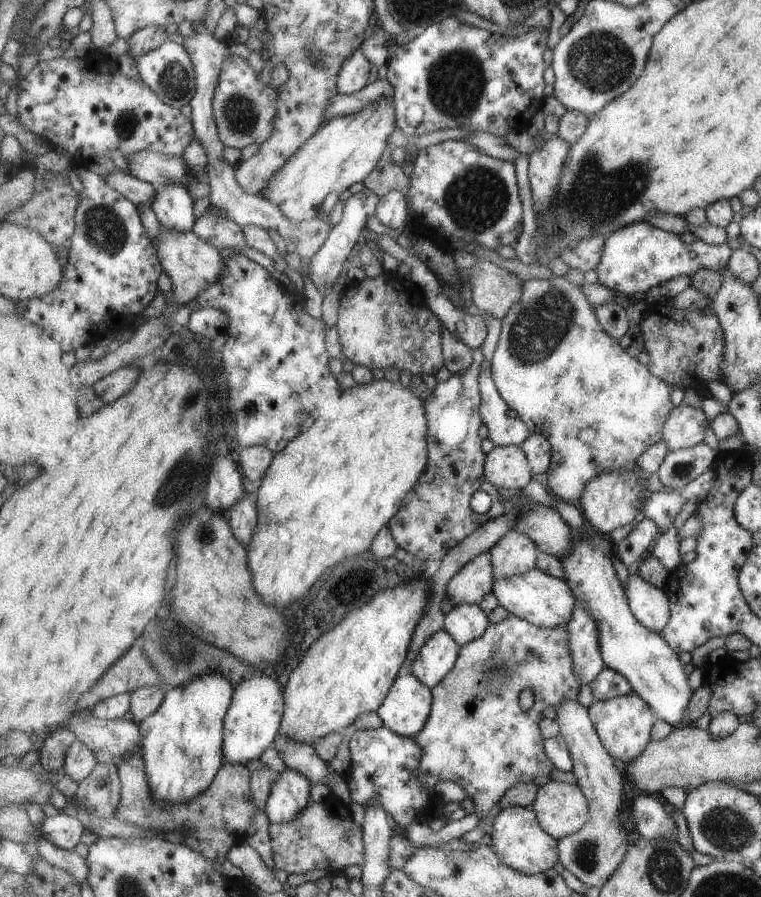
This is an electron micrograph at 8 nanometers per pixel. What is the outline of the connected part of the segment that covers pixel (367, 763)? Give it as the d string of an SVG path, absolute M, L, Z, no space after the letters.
M385 725L366 731L357 730L349 742L351 780L348 788L351 800L365 808L375 801L381 803L391 814L396 827L404 832L404 826L411 822L427 823L429 815L438 818L437 808L443 804L431 789L421 780L420 762L424 756L423 749L415 738L395 734Z

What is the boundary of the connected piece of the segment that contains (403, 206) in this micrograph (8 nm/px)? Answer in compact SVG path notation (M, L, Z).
M401 191L384 194L379 201L375 215L381 224L401 233L411 216L407 197Z

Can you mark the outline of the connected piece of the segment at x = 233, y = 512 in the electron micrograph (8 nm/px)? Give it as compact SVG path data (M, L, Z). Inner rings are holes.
M258 493L245 495L228 512L231 528L235 536L246 546L249 546L253 532L258 522Z

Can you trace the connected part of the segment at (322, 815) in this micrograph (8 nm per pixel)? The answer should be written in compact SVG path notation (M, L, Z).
M332 792L320 802L311 800L309 806L293 821L272 823L270 833L273 845L274 869L288 874L305 874L311 870L324 870L332 877L345 872L345 868L365 864L366 844L363 824L355 824L349 804Z

